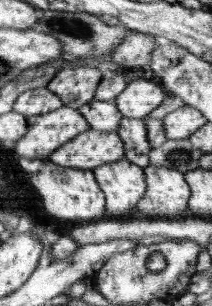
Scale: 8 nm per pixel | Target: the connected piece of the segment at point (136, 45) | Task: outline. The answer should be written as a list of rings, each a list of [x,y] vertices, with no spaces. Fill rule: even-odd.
[[[128,29],[129,34],[112,52],[111,60],[120,68],[151,66],[151,51],[157,48],[152,35]]]

